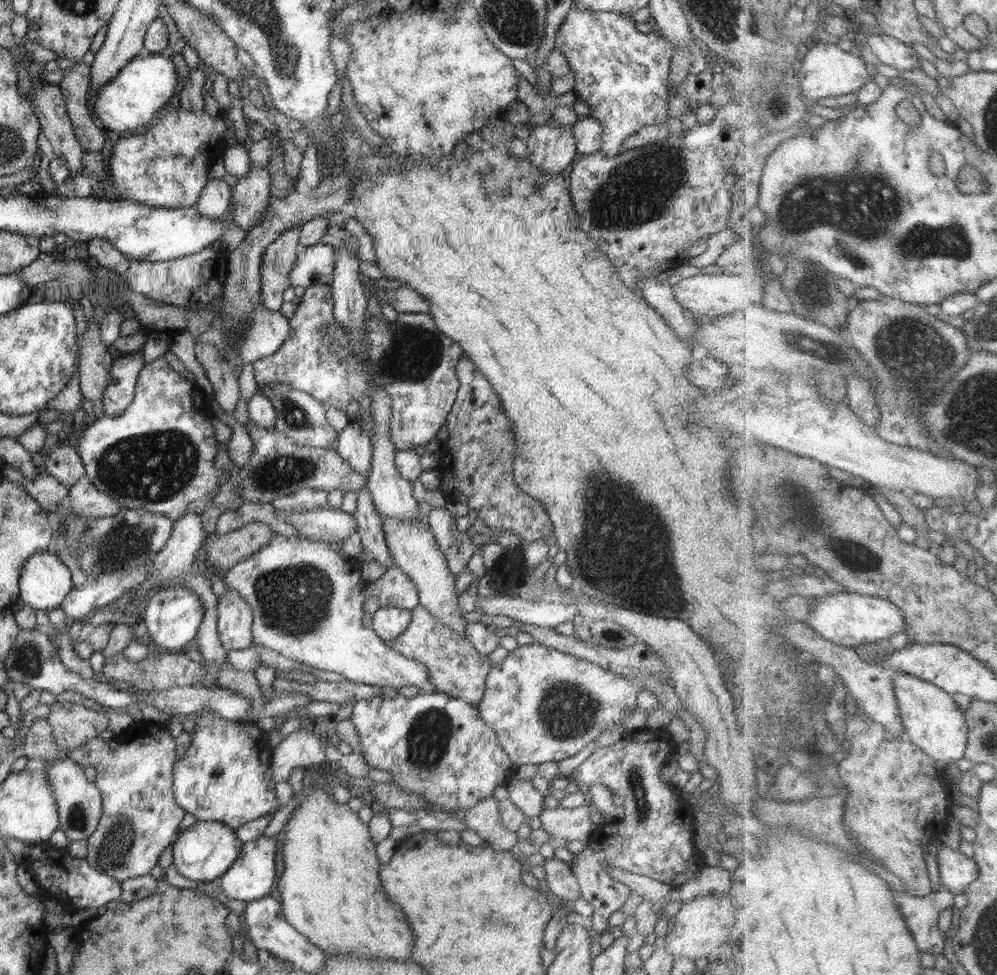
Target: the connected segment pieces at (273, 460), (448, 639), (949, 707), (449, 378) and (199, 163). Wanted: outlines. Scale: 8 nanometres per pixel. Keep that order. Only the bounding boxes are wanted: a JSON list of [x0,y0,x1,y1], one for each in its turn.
[[229,421,367,504],[386,605,492,705],[893,671,970,766],[253,284,464,451],[105,106,234,209]]

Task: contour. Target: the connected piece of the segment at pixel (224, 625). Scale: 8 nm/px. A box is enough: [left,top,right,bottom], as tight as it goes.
[217,586,253,650]

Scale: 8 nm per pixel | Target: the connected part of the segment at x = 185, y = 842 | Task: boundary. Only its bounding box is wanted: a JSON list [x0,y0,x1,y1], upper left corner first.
[172,820,242,882]

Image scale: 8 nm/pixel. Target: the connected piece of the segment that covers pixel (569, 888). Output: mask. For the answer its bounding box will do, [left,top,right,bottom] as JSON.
[541,857,581,903]

